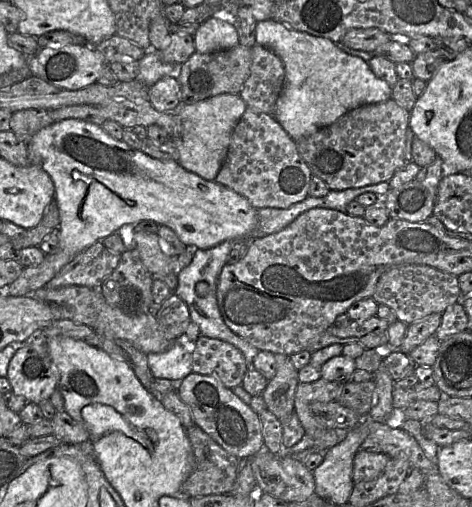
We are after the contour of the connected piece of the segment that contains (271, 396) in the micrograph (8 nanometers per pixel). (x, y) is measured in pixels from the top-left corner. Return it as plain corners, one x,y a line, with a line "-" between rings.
274,354
277,363
277,372
274,378
268,381
267,387
261,394
267,410
278,419
291,415
294,411
296,389
299,385
298,371
290,356

